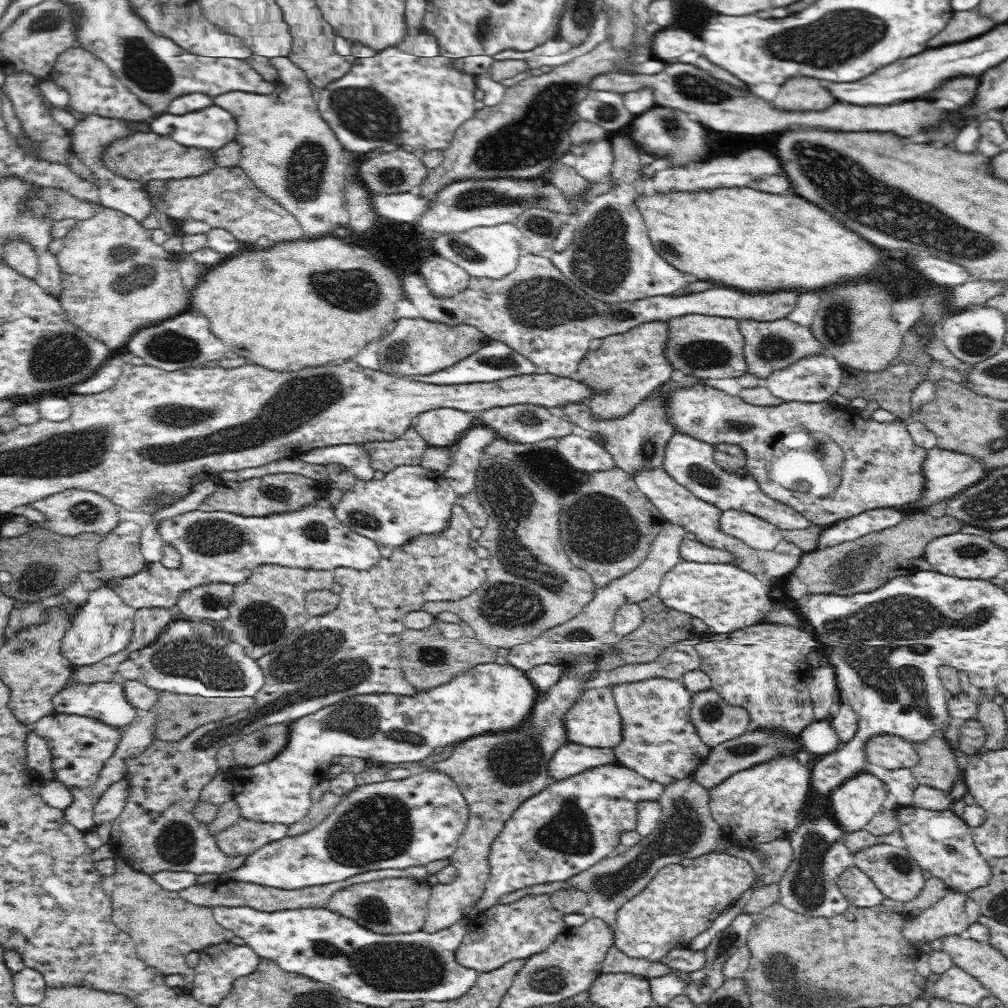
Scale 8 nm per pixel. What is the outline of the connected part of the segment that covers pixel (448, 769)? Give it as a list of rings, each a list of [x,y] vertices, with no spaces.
[[[579,654],[558,684],[552,686],[544,696],[536,698],[526,722],[507,731],[474,735],[447,751],[450,756],[446,760],[428,764],[428,768],[443,772],[457,784],[459,792],[466,799],[470,818],[458,839],[454,854],[449,858],[450,864],[457,869],[454,880],[450,884],[430,884],[432,890],[423,926],[426,932],[438,932],[469,918],[469,911],[481,896],[491,873],[489,854],[494,839],[522,802],[553,782],[548,764],[559,749],[570,743],[564,728],[564,716],[578,704],[580,694],[594,672],[596,664],[592,656]]]

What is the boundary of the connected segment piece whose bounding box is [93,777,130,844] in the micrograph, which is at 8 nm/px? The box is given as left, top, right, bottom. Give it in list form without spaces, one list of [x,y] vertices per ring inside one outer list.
[[[124,777],[123,780],[111,784],[94,804],[93,829],[100,835],[103,844],[110,844],[110,828],[122,812],[129,788],[129,779]]]

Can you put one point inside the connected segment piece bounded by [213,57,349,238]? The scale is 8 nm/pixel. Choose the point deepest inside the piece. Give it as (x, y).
(290, 152)

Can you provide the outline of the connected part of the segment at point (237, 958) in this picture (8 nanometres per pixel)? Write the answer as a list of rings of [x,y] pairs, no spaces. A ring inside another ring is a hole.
[[[239,941],[208,946],[199,952],[199,962],[193,968],[195,975],[190,994],[202,1004],[216,1006],[232,990],[232,983],[236,979],[252,975],[258,970],[261,960],[252,947]]]

